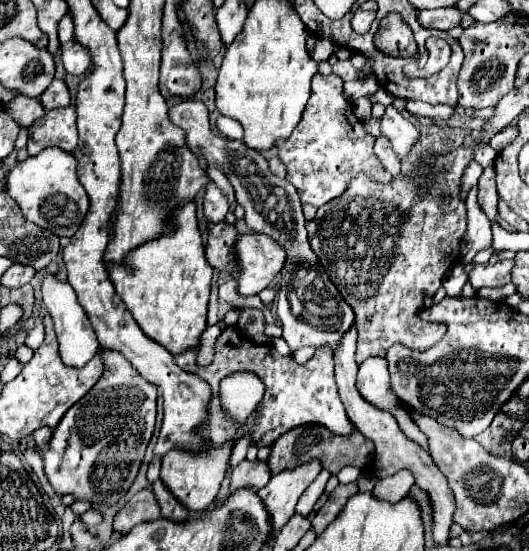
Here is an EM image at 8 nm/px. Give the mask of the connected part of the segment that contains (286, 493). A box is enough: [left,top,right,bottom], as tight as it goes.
[258,462,322,534]

